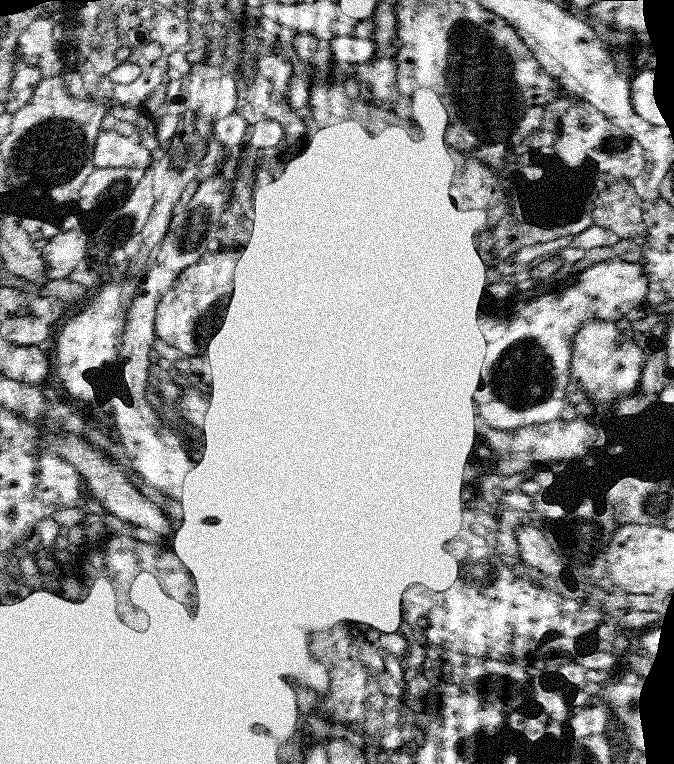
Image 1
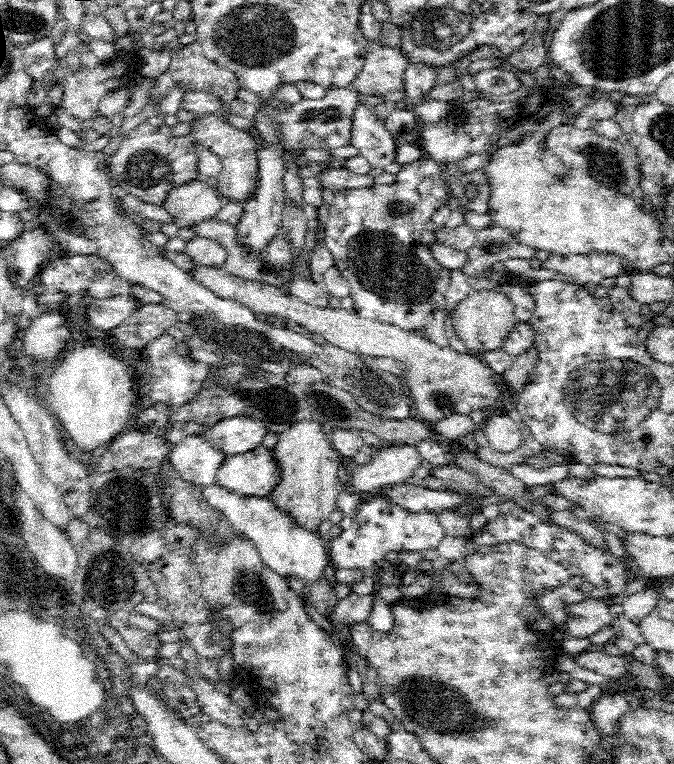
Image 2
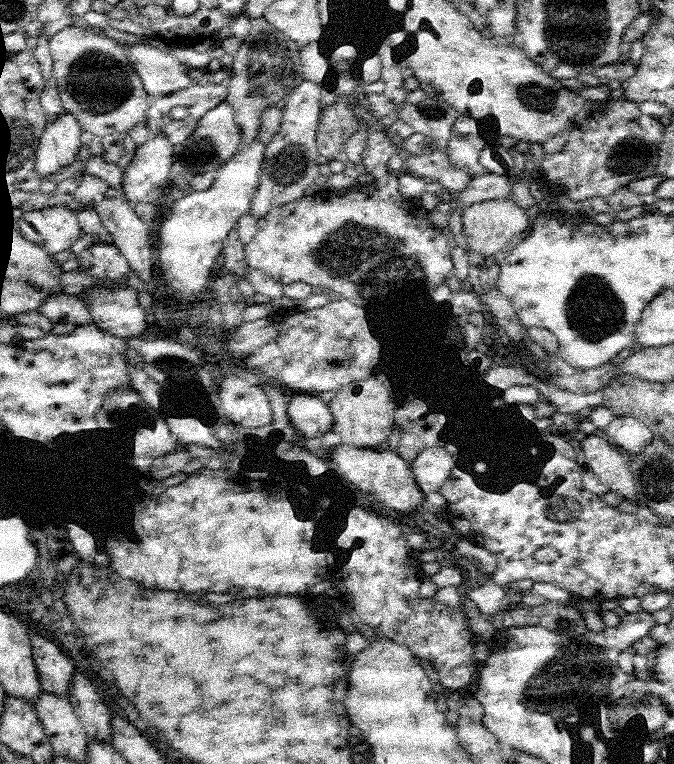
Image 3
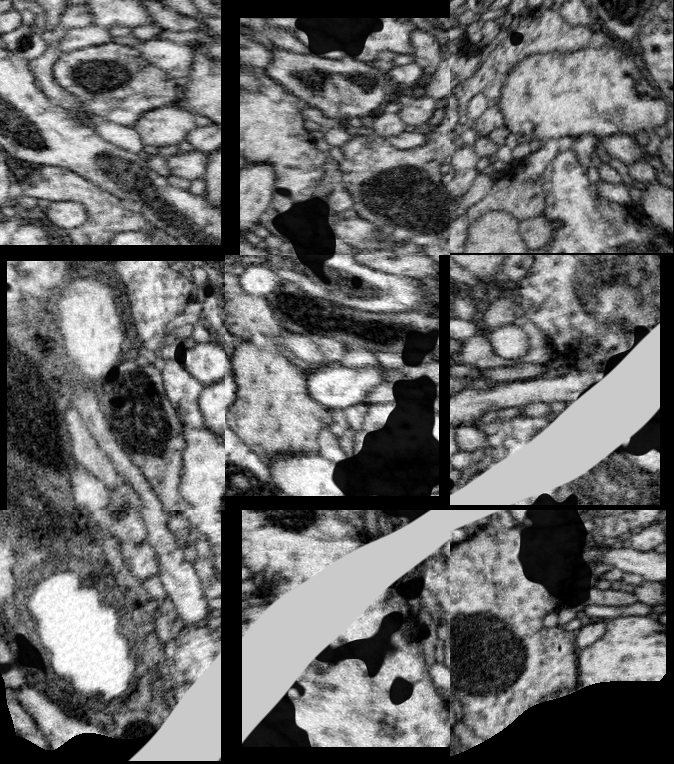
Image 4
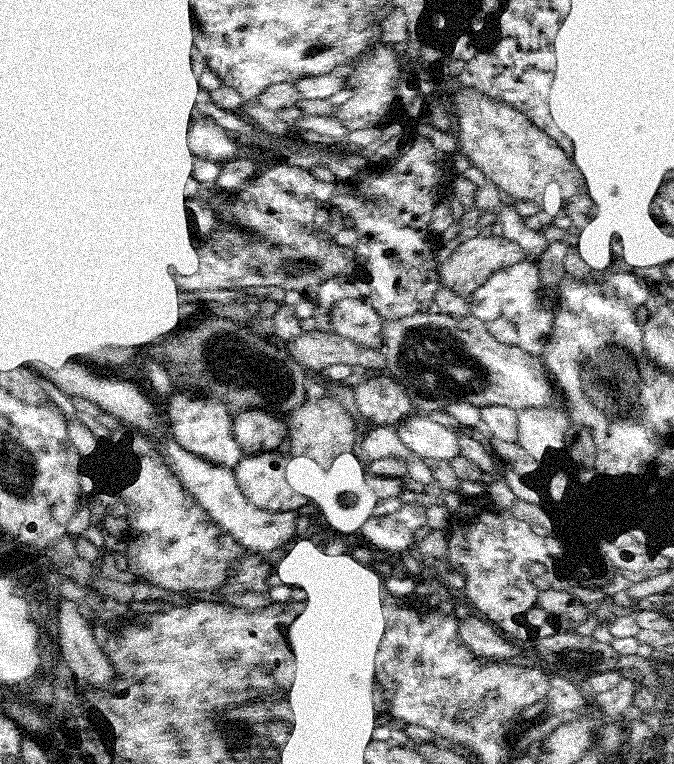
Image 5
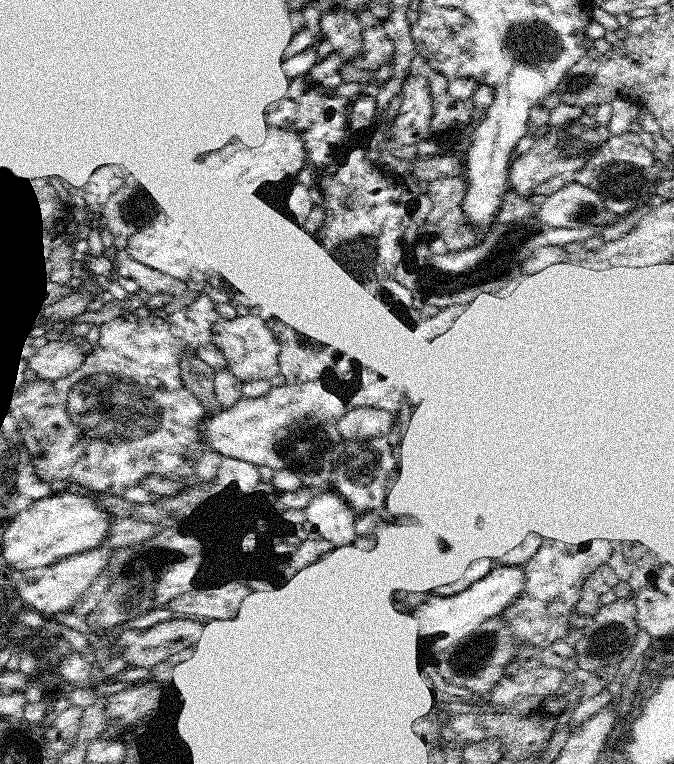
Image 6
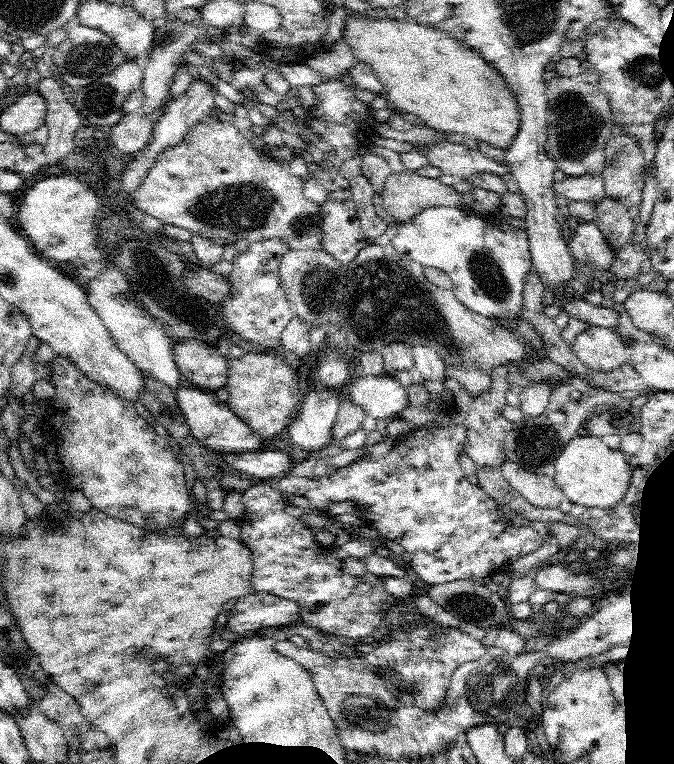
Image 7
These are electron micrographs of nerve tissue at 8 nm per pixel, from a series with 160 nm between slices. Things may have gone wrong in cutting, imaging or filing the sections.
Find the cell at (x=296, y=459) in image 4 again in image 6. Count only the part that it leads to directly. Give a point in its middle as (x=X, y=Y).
(x=438, y=623)

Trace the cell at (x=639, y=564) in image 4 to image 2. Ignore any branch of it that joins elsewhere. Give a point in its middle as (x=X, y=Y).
(x=666, y=630)

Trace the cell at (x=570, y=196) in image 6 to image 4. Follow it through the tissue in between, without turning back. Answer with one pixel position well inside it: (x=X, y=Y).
(x=165, y=127)

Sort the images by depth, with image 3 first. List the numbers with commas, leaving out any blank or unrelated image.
3, 1, 7, 5, 6, 2, 4

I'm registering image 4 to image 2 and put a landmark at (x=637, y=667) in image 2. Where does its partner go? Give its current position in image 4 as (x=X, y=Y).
(x=627, y=596)

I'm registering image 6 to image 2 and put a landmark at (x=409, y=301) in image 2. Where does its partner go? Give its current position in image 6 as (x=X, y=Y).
(x=311, y=348)

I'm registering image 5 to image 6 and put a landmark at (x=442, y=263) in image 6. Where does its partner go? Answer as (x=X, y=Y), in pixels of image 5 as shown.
(x=295, y=236)

